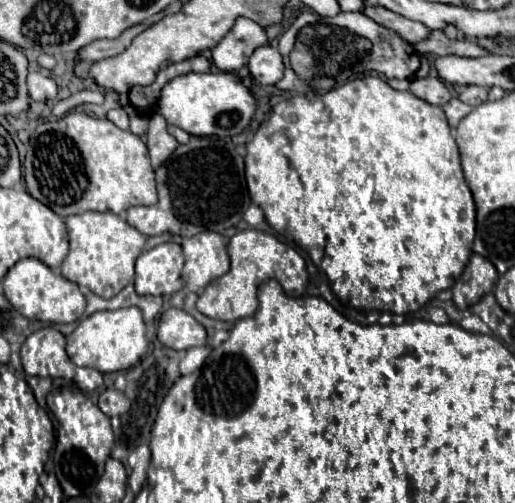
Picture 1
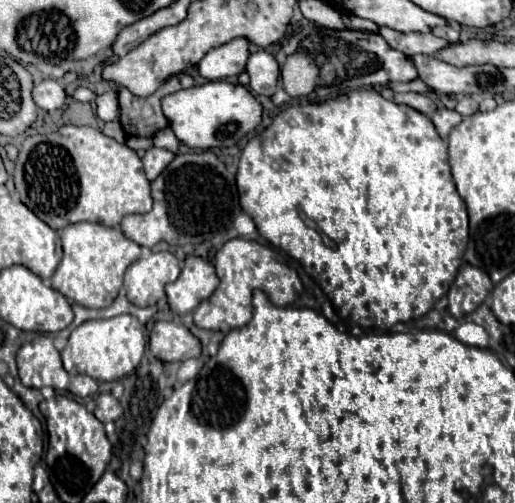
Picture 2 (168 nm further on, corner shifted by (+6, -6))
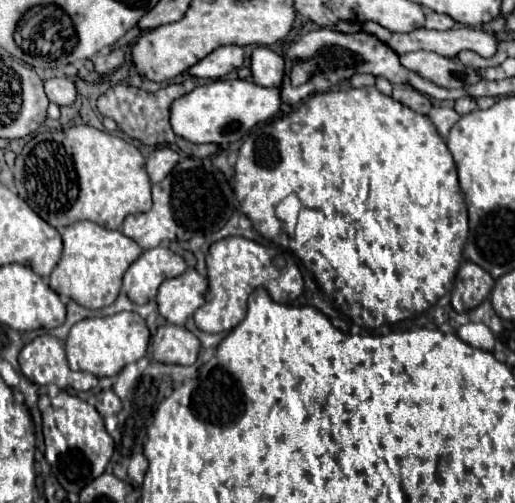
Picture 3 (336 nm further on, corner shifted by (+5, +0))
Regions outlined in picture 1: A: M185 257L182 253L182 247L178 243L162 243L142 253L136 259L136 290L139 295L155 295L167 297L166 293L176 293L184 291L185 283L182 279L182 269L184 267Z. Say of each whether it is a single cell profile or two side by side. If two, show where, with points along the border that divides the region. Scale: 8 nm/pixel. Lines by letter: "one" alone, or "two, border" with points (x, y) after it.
A: one

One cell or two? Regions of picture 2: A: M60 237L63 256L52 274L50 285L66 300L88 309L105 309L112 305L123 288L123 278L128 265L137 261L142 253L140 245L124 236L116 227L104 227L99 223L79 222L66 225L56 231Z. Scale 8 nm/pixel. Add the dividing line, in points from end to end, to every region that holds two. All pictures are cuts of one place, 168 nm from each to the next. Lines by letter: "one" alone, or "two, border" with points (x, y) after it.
A: one

